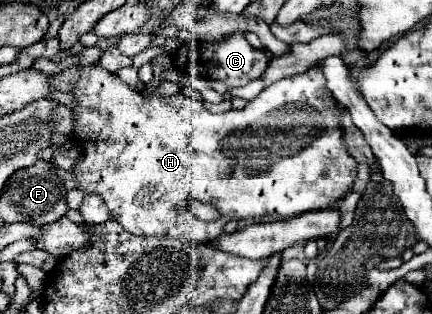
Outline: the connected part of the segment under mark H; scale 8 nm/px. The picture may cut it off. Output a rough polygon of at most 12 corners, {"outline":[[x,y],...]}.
{"outline":[[100,65],[78,189],[210,243],[328,209],[358,163],[316,67],[214,115]]}

